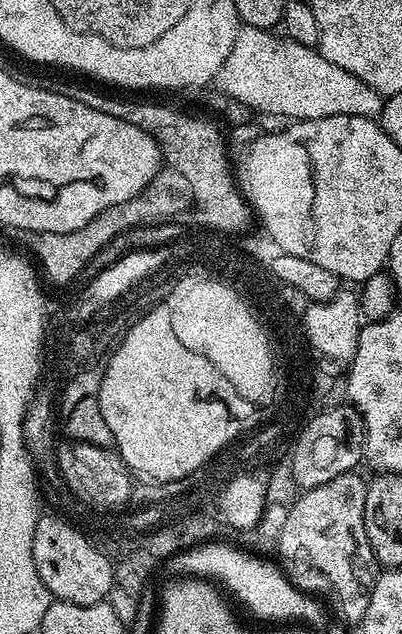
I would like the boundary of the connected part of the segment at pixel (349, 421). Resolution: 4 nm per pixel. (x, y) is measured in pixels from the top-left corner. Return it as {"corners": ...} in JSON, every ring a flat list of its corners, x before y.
{"corners":[[343,404,322,410,317,417,309,416,308,425,299,430,291,446,292,477,301,490,322,487,322,483,330,483,338,475,353,472,356,464,364,461,364,420,355,405]]}

